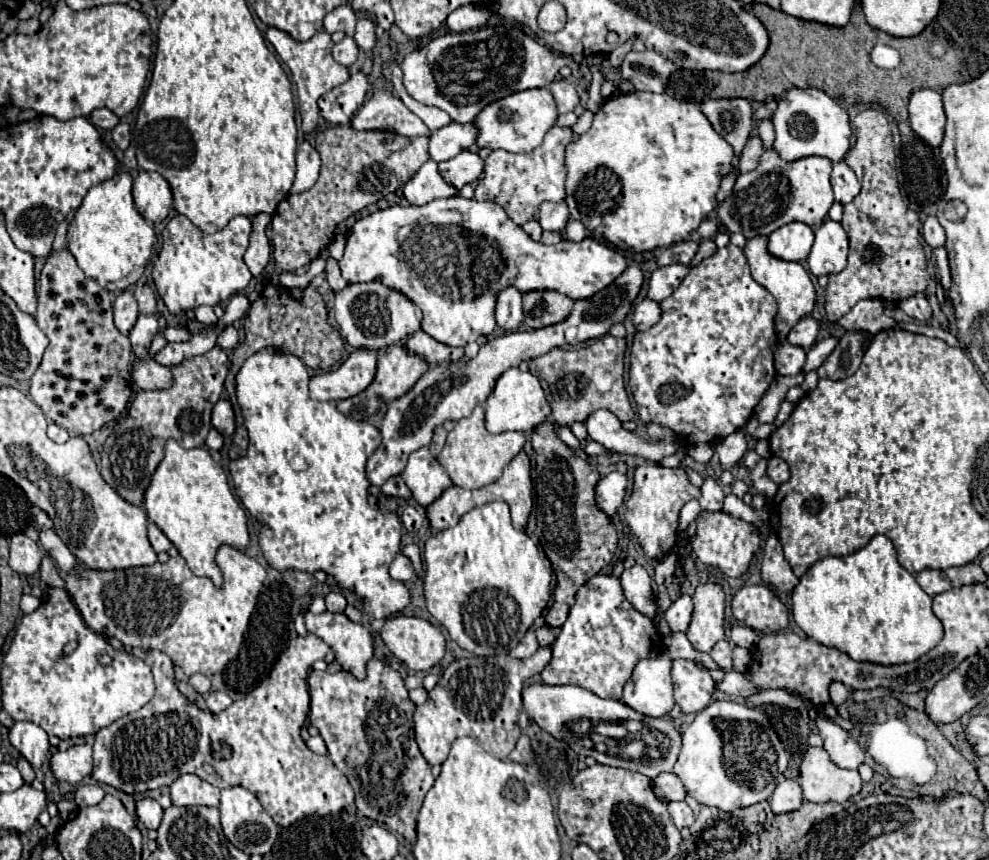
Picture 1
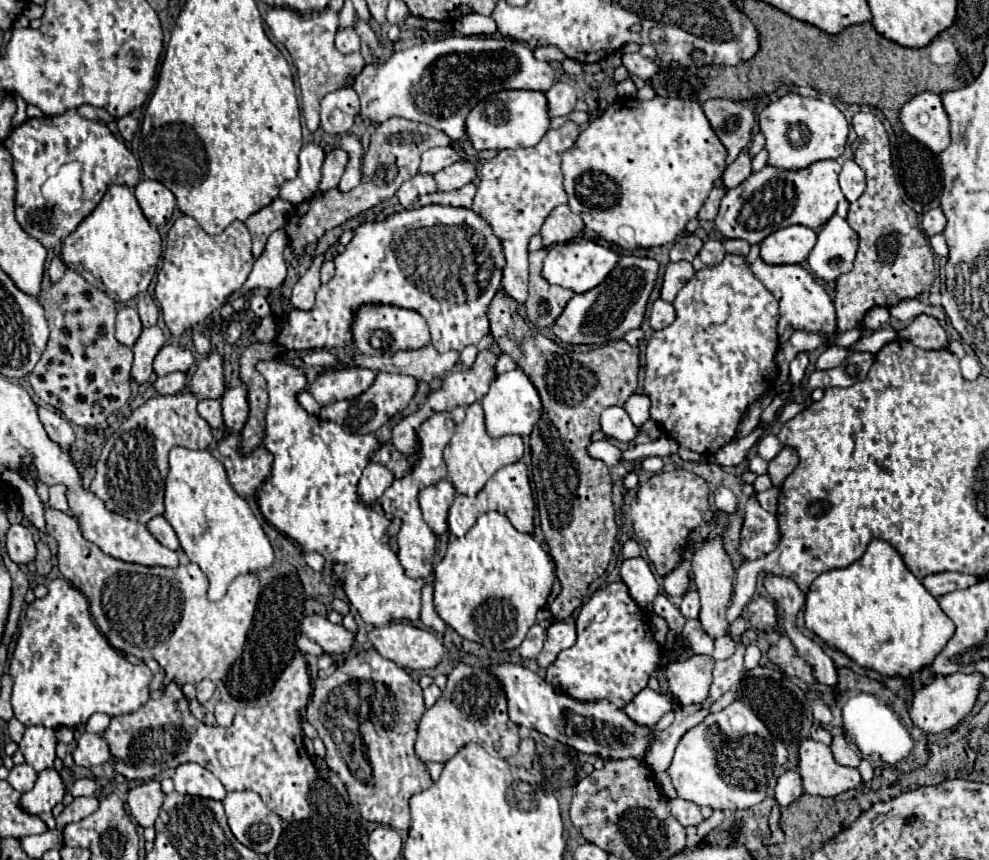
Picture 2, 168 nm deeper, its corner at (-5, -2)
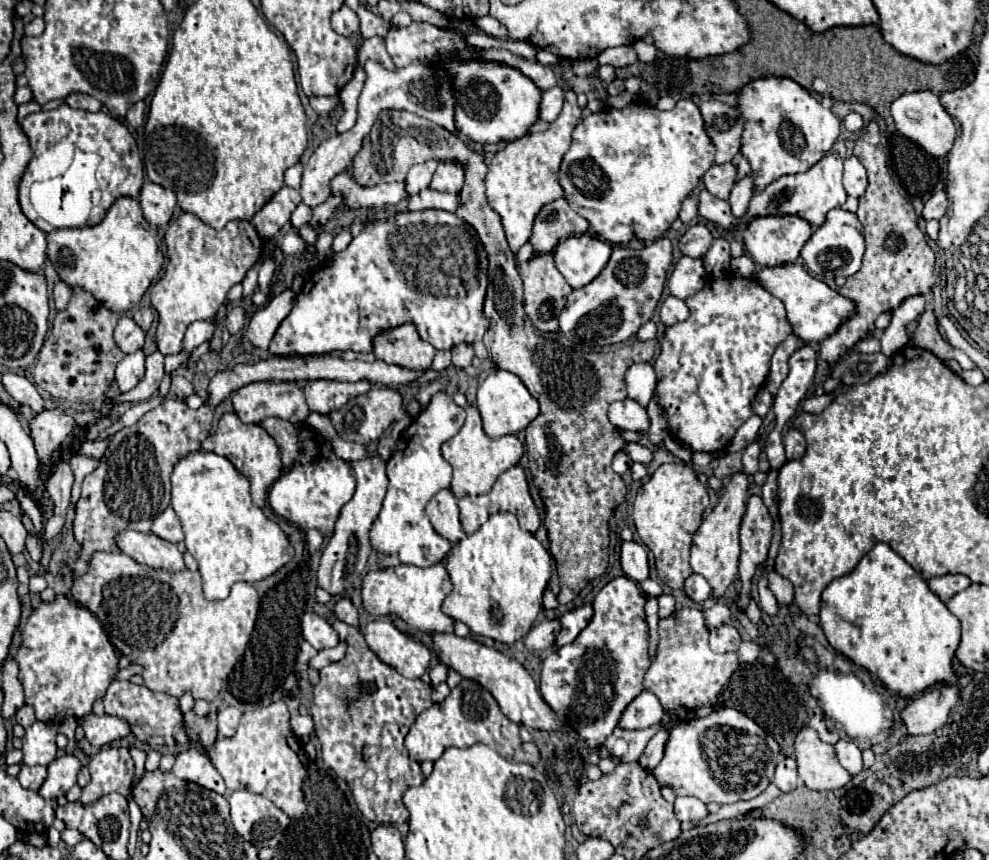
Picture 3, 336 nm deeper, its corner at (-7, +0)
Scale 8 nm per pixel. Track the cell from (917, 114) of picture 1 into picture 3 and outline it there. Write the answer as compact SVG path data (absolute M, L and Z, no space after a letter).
M912 92L912 94L902 94L898 100L892 102L890 106L894 124L898 132L914 142L918 142L928 154L932 156L946 156L954 144L956 138L956 126L948 112L942 108L940 98L934 92Z

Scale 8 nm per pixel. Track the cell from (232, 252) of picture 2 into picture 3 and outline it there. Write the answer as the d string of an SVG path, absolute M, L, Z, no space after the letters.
M194 214L178 216L170 224L164 242L168 248L168 266L164 276L150 290L150 300L160 316L156 344L158 350L168 356L180 352L184 332L192 322L216 316L228 290L242 282L246 272L258 262L264 242L246 220L232 220L218 232Z

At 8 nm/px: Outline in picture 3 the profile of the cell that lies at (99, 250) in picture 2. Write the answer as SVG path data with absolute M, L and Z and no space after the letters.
M130 196L118 198L96 226L52 230L48 234L48 258L62 282L82 286L116 314L138 306L164 262L156 232L142 216L138 200Z

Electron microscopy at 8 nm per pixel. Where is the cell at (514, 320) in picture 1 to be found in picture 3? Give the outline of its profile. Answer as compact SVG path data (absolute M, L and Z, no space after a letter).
M568 90L564 108L560 116L550 124L550 130L528 134L520 140L508 142L506 148L494 154L488 164L486 200L490 208L500 214L502 228L514 256L518 256L518 248L530 240L534 216L538 216L540 208L558 198L564 198L562 186L558 184L560 162L570 148L572 130L578 126L580 120L582 120L582 108L576 104L576 94Z

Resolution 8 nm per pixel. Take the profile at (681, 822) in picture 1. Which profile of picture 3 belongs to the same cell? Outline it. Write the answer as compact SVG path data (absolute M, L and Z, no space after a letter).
M686 796L686 798L676 798L674 802L674 814L680 822L690 820L694 824L698 824L700 820L704 820L708 816L706 804L694 796Z

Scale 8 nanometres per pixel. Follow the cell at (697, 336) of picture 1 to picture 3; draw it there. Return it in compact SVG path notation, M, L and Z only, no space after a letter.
M728 276L706 282L702 290L688 296L684 302L690 308L688 320L668 326L660 340L660 354L654 360L658 380L654 394L658 406L666 412L672 436L692 450L712 454L724 450L736 430L752 416L750 402L766 382L774 348L792 332L792 328L786 320L784 304L754 278Z

